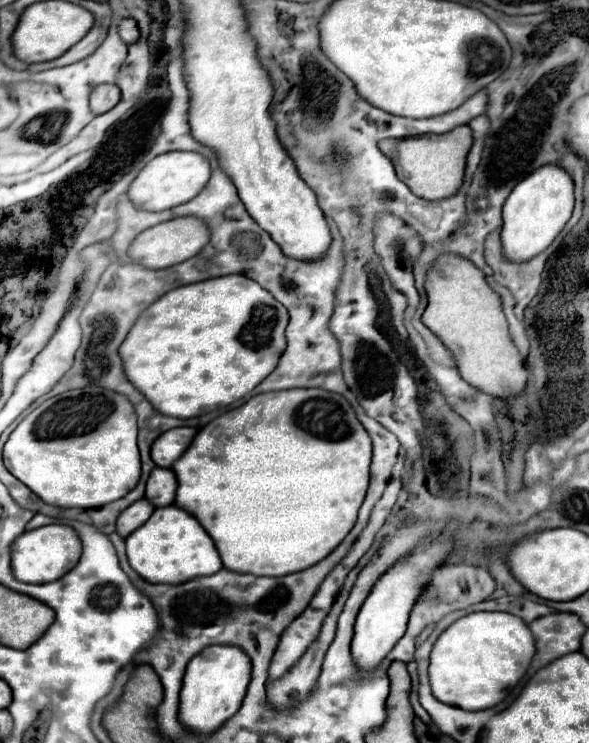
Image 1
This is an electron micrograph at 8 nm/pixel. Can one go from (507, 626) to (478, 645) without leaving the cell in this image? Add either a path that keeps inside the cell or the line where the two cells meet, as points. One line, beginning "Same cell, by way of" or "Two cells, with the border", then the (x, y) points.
Same cell, by way of (485, 633)

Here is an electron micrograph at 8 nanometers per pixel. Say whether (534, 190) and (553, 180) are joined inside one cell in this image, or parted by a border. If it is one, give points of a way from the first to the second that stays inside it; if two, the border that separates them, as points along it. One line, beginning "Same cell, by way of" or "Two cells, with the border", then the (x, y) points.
Same cell, by way of (544, 193)

